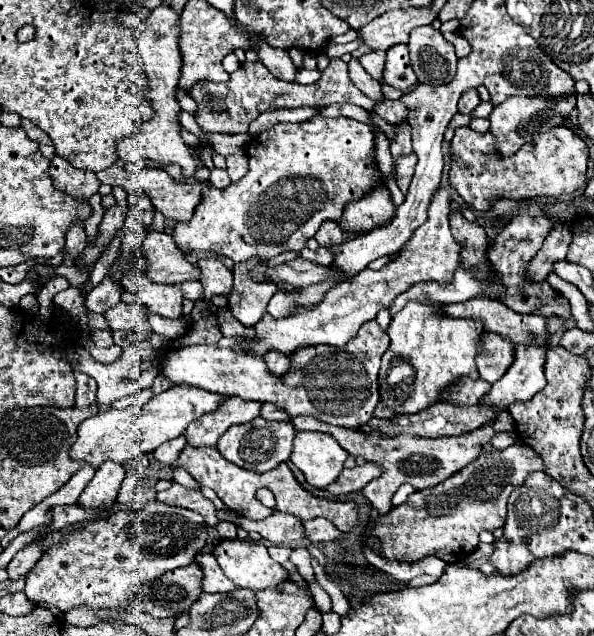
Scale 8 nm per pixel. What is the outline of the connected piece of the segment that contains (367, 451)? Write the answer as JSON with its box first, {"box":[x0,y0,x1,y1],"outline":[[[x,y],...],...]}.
{"box":[293,416,493,514],"outline":[[[295,416],[293,426],[301,432],[305,430],[315,430],[315,432],[327,432],[331,434],[341,448],[345,448],[345,452],[349,452],[351,456],[361,456],[367,462],[373,462],[377,466],[381,466],[381,474],[379,478],[371,480],[365,488],[363,494],[365,498],[379,510],[379,514],[391,510],[391,494],[395,494],[395,490],[401,484],[413,484],[417,490],[425,490],[425,488],[433,488],[437,484],[441,484],[443,480],[447,480],[449,476],[453,476],[455,472],[459,472],[461,468],[465,468],[469,462],[473,462],[479,452],[483,450],[481,444],[489,442],[493,438],[493,428],[487,424],[483,428],[477,428],[475,432],[463,434],[463,436],[451,436],[451,438],[419,438],[419,436],[381,436],[377,432],[357,432],[357,430],[349,430],[349,428],[341,428],[341,426],[331,426],[331,424],[323,424],[321,420],[315,420],[313,416]]]}

